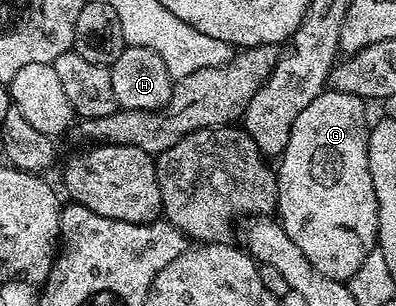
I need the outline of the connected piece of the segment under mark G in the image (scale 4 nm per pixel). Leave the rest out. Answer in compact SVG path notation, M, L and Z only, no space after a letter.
M328 88L324 93L319 94L314 100L310 100L310 105L306 107L298 116L298 120L294 120L294 124L290 128L290 140L286 144L283 154L279 155L278 169L276 170L276 187L278 188L278 196L276 197L276 210L278 211L278 221L283 226L286 236L290 236L290 240L294 240L294 244L298 244L298 248L302 248L302 256L306 256L306 260L310 260L310 264L314 264L314 268L318 268L318 272L322 272L322 276L330 276L334 280L347 283L348 279L354 276L354 272L358 272L358 268L362 268L362 260L366 260L366 256L372 250L377 249L378 239L378 200L374 196L374 184L370 180L370 160L368 159L368 131L370 129L370 117L364 111L366 106L365 99L358 96L350 96L343 94L337 90Z

